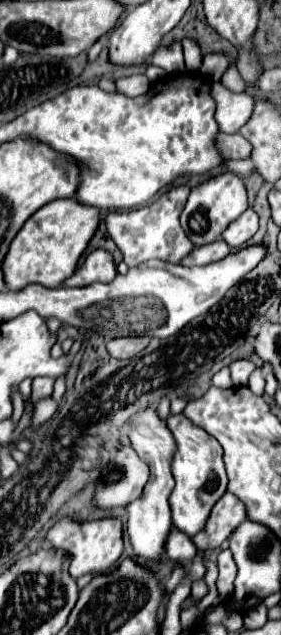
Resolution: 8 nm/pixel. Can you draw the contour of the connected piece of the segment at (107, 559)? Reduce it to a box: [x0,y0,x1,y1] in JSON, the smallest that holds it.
[47,518,123,578]

